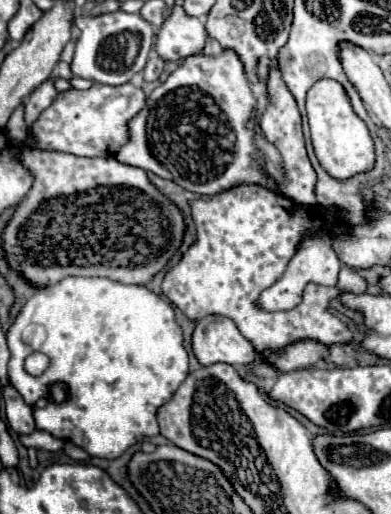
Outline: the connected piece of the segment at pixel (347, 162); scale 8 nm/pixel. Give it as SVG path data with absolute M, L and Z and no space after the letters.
M323 79L309 89L307 117L315 155L329 175L333 175L335 179L349 179L353 173L361 173L373 167L375 151L369 129L367 125L363 125L363 121L359 121L347 93L343 93L343 87L337 81Z

